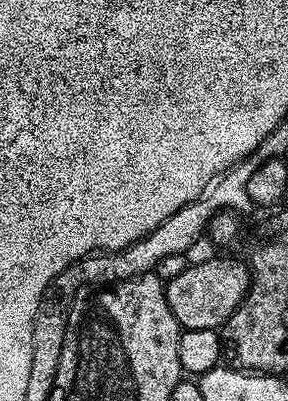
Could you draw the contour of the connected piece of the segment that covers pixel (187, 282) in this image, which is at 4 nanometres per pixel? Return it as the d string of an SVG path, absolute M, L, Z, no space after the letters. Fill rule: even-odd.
M202 260L199 264L187 263L186 269L176 278L165 281L166 301L183 329L221 329L227 318L242 304L250 288L250 273L245 263L236 260Z

